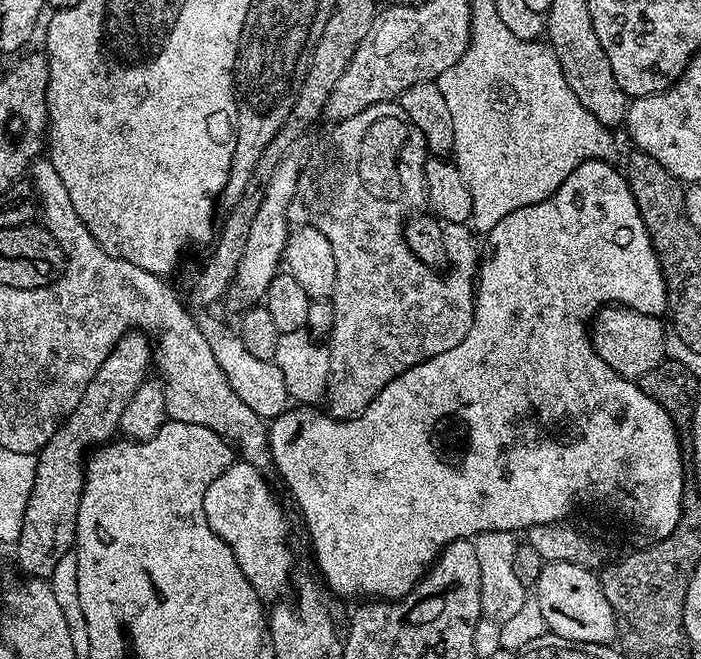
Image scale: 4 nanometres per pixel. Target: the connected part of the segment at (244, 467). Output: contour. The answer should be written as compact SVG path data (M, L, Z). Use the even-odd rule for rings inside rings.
M234 462L226 471L218 474L204 495L204 523L210 526L210 530L214 530L214 534L218 534L218 538L222 538L222 542L226 542L226 546L230 546L230 550L234 550L234 558L238 558L238 566L242 566L246 582L254 586L261 600L276 602L283 597L280 595L287 588L289 591L293 579L292 552L288 549L288 520L284 517L284 508L276 501L271 486L264 481L264 475L261 469L243 462Z

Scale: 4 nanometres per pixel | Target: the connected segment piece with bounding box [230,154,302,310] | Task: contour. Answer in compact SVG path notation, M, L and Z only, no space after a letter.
M289 154L278 162L270 178L266 190L262 194L262 206L258 206L258 214L254 214L254 223L250 225L250 238L246 238L246 254L242 254L242 262L236 268L236 279L232 281L230 300L243 310L255 305L266 294L270 282L281 271L284 247L288 241L290 223L288 224L288 207L297 199L296 187L300 181L301 157Z

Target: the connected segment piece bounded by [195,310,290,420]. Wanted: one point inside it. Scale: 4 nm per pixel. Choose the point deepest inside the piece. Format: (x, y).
(260, 384)

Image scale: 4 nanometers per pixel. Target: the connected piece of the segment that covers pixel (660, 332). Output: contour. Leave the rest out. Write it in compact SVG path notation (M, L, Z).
M605 306L599 309L590 321L590 335L597 358L619 376L625 376L629 382L646 374L646 370L654 370L654 366L666 359L665 331L666 324L661 317L638 314L638 310L630 310L623 306Z

